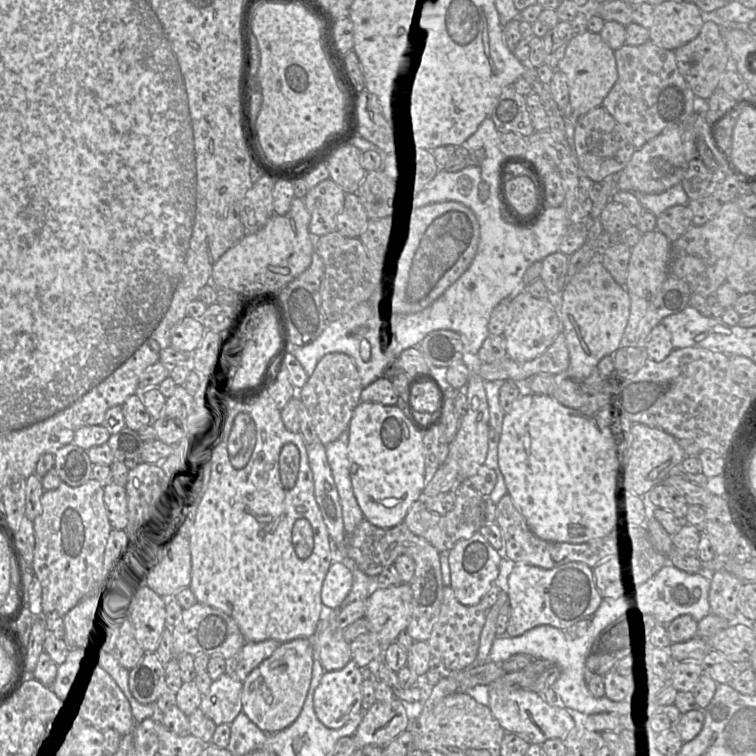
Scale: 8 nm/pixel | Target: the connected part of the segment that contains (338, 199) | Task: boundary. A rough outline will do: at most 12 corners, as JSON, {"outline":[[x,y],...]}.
{"outline":[[331,179],[303,200],[314,237],[336,231],[345,195]]}

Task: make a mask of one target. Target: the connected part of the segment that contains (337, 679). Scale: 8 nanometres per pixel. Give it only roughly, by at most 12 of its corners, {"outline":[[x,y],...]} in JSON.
{"outline":[[361,668],[325,671],[313,696],[338,729],[362,711]]}

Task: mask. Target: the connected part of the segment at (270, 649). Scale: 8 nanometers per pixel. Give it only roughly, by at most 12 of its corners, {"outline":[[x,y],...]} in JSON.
{"outline":[[248,642],[230,660],[229,676],[243,682],[280,645]]}

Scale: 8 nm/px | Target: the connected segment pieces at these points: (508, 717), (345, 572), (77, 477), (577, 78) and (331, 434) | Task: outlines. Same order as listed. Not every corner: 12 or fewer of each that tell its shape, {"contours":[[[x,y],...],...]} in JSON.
{"contours":[[[531,689],[485,690],[506,732],[529,744],[576,728],[567,708]],[[335,559],[323,581],[325,610],[338,609],[353,575]],[[68,444],[54,453],[61,481],[79,487],[94,464],[82,448]],[[598,33],[573,36],[556,70],[573,118],[600,107],[618,79]],[[328,353],[297,390],[325,446],[361,402],[354,360]]]}

